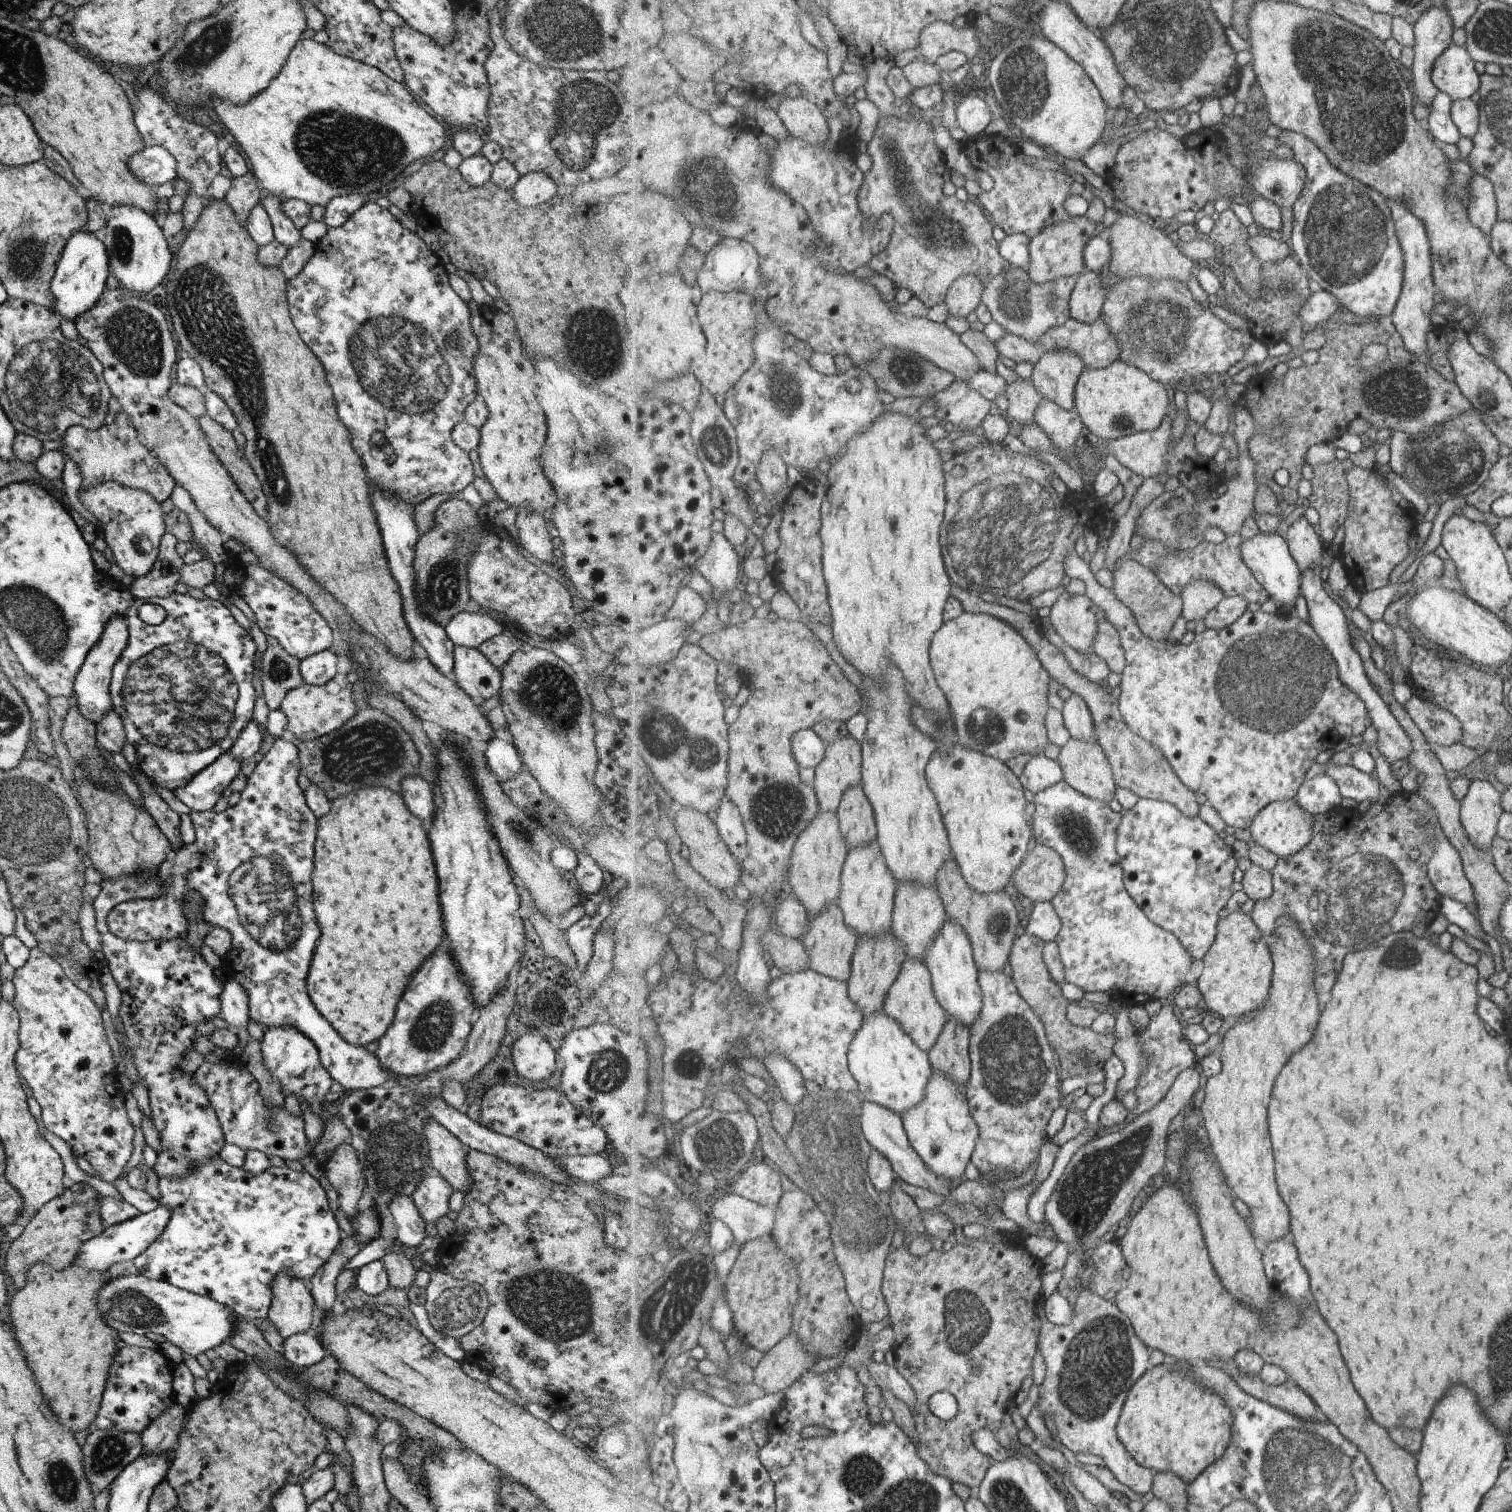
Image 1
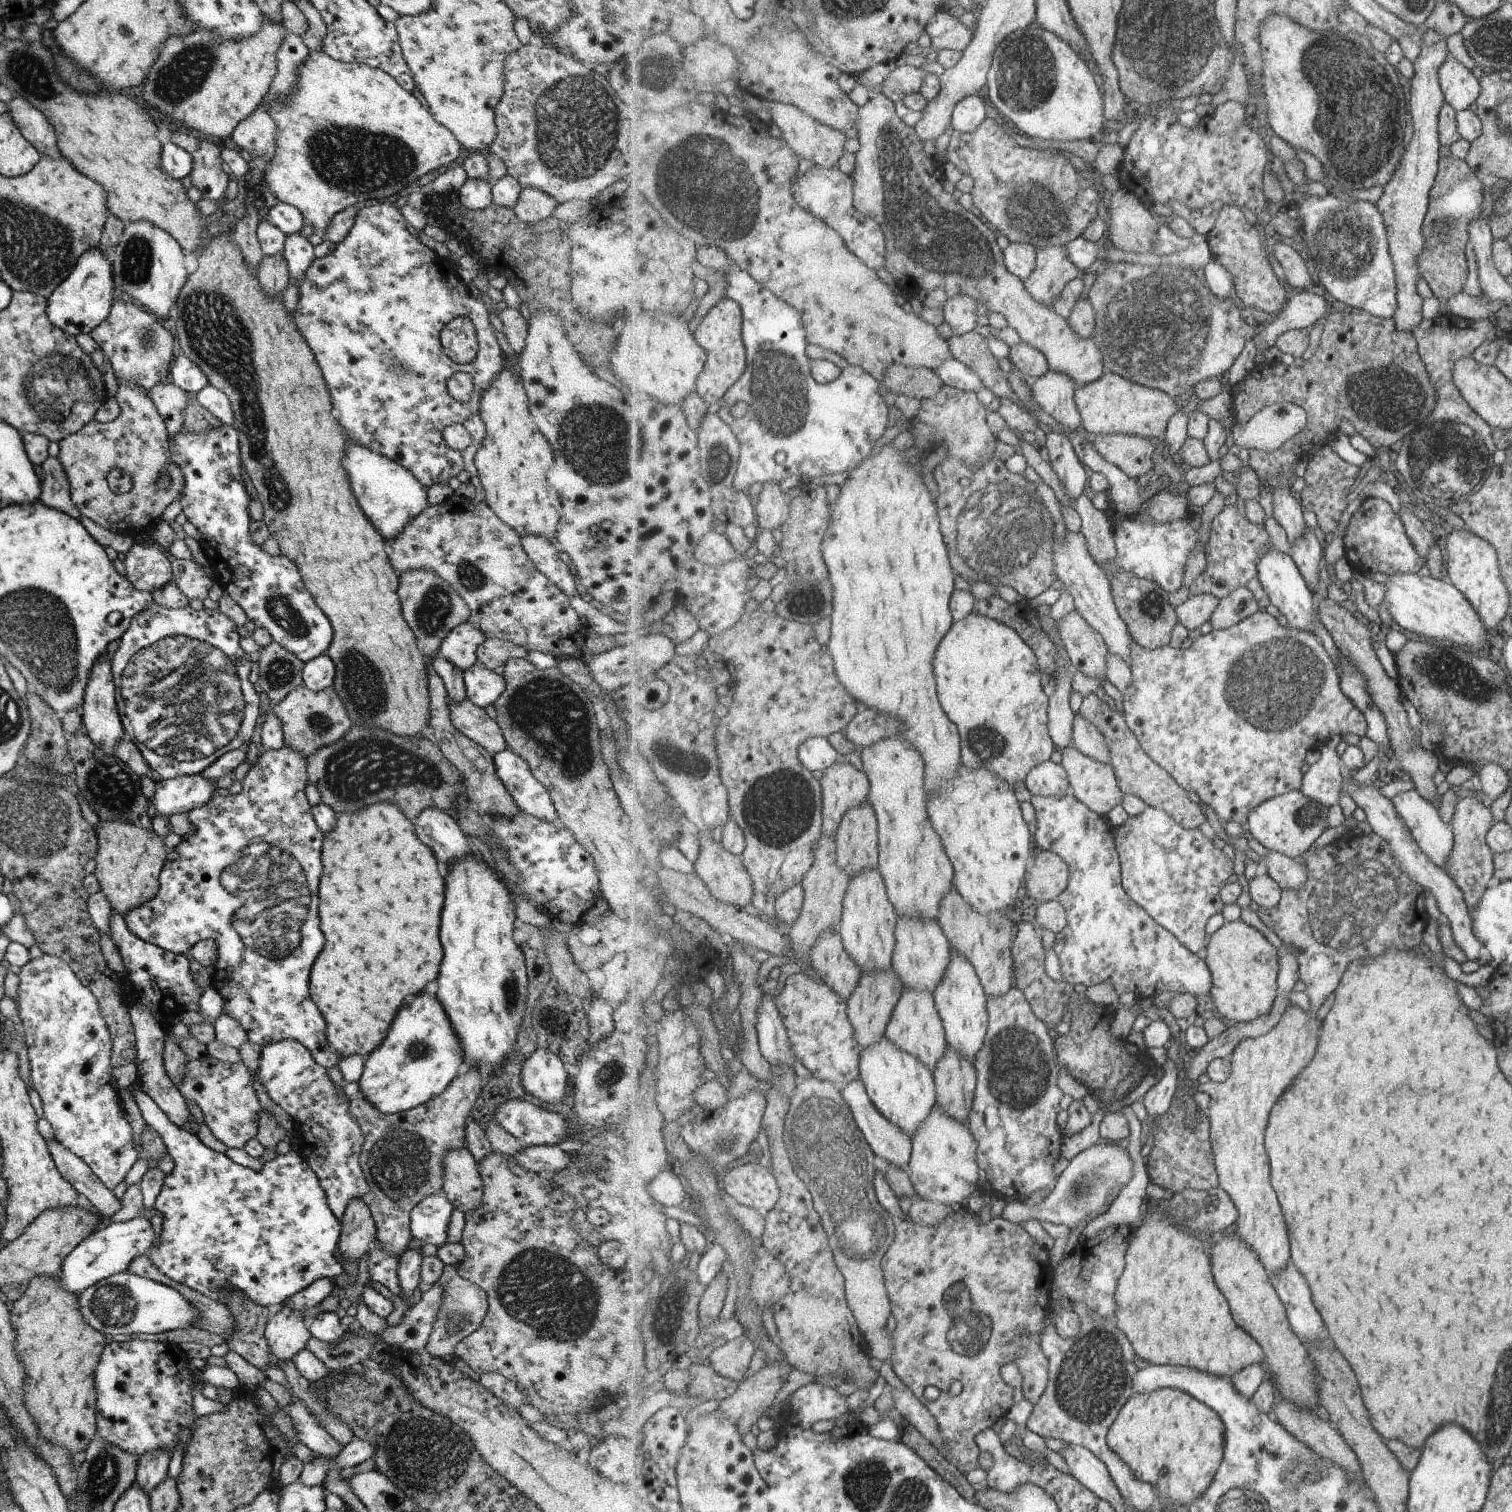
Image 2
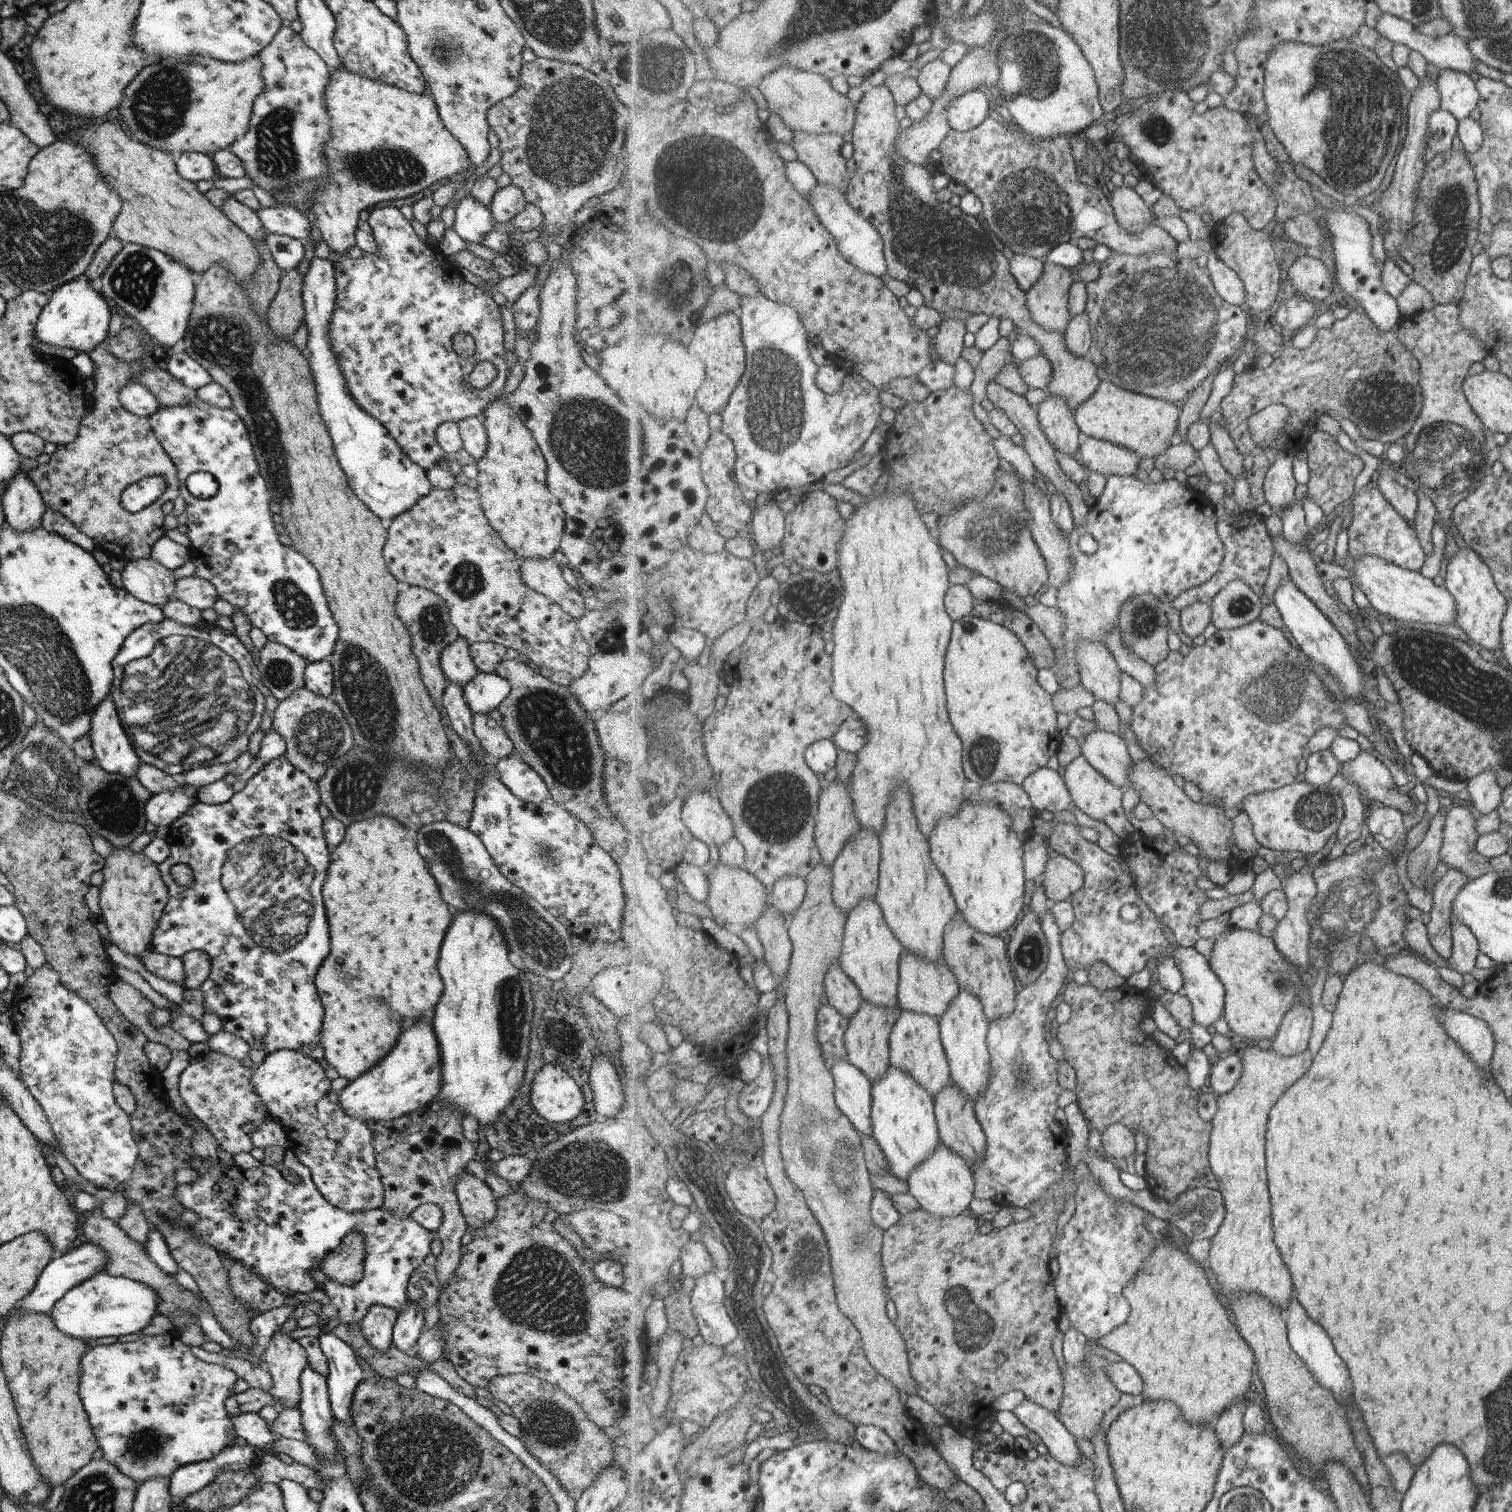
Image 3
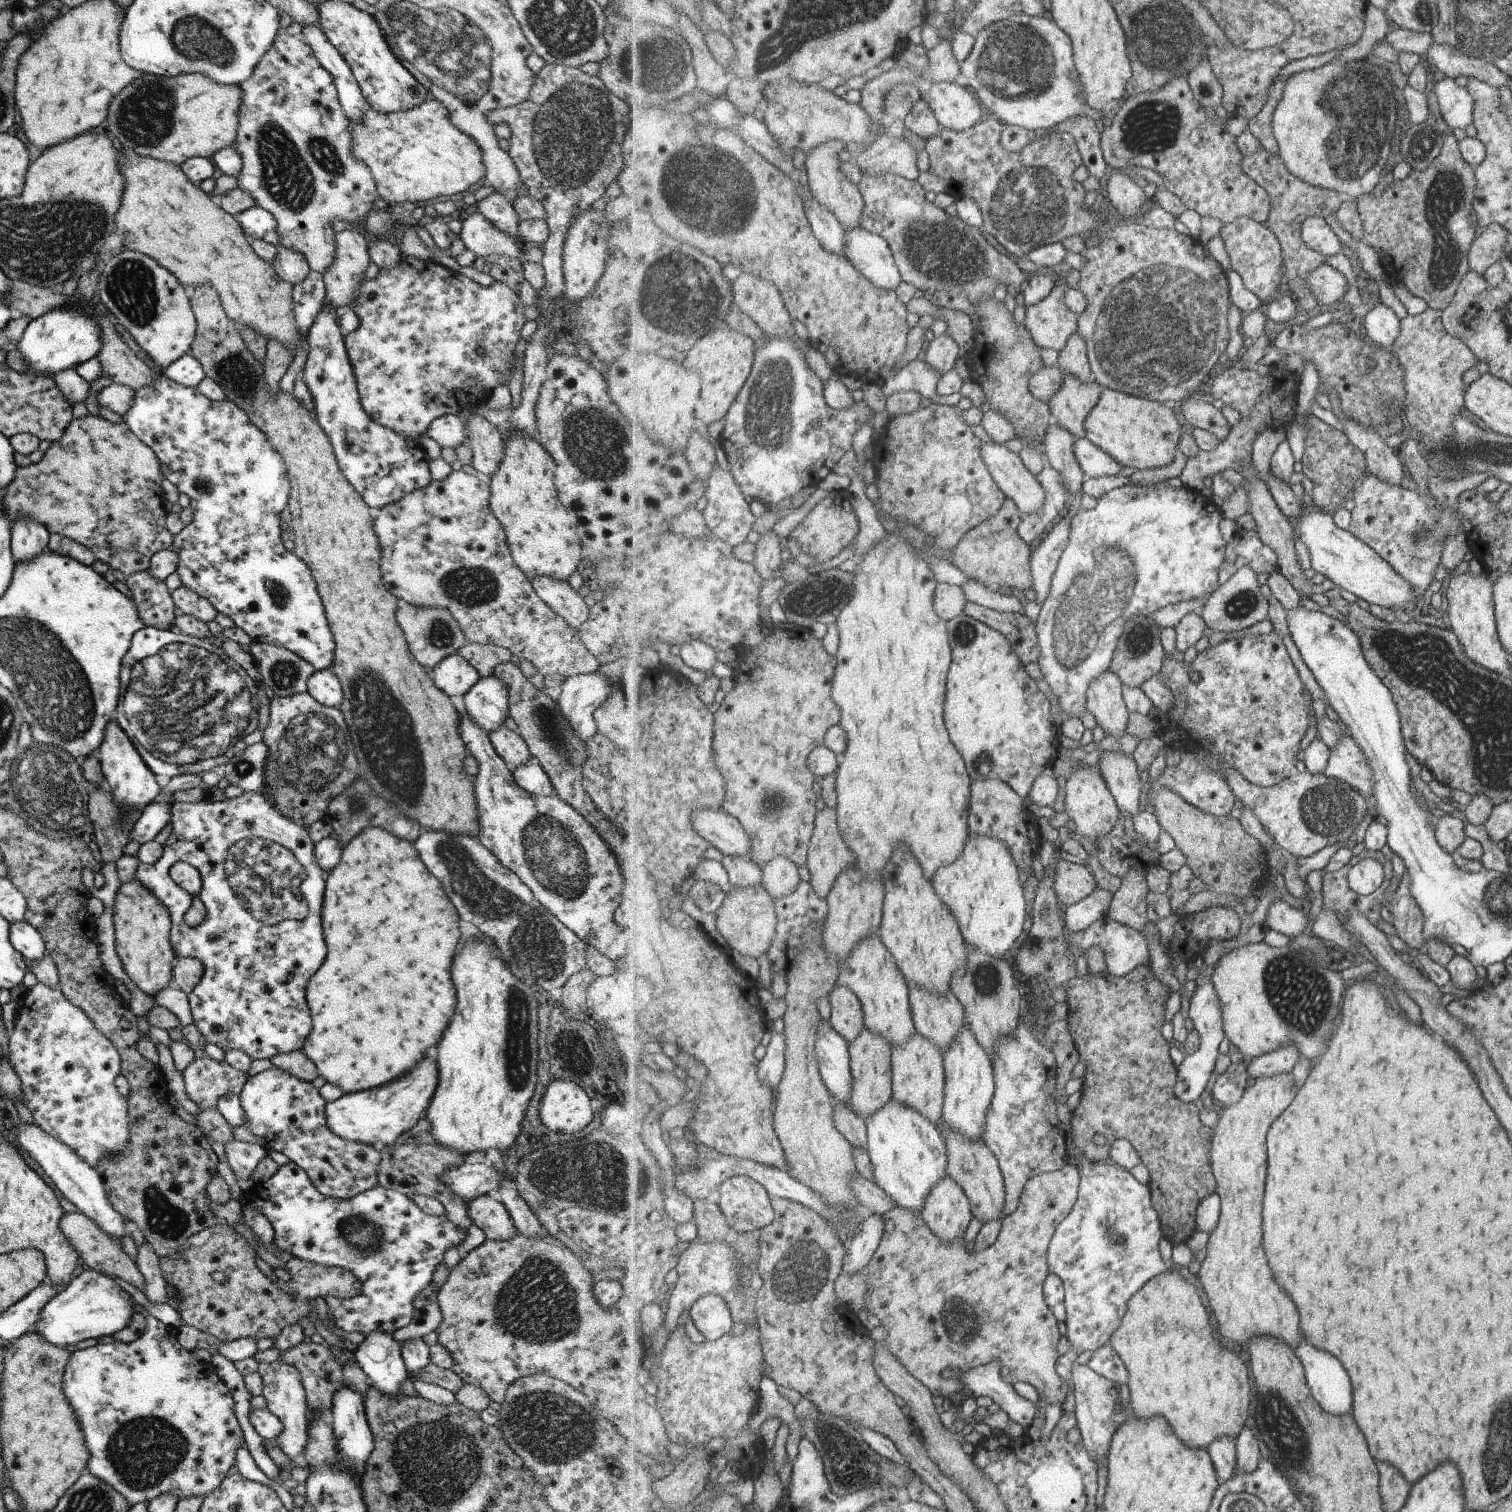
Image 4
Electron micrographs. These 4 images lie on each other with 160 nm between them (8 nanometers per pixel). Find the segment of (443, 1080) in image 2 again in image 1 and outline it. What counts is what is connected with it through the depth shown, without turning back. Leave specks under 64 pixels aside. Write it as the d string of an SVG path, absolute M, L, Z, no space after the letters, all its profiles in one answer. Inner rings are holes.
M443 942L443 946L425 958L421 962L423 966L413 972L397 1001L392 1023L378 1040L378 1049L373 1052L380 1067L398 1079L448 1065L459 1056L470 1031L475 1015L474 1002L470 988L446 951L446 946Z

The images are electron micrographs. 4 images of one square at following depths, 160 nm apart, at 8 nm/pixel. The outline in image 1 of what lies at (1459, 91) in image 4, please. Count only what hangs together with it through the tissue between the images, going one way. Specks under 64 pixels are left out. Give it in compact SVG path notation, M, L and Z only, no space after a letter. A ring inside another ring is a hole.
M1452 44L1435 61L1432 72L1435 86L1454 101L1471 98L1480 86L1473 61L1465 45Z

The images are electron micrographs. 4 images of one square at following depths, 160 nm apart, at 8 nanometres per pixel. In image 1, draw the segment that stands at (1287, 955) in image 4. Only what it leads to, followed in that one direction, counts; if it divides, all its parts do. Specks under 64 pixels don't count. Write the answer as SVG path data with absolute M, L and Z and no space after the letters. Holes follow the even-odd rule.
M1243 910L1220 919L1216 941L1199 964L1194 980L1208 1010L1219 1013L1227 1020L1242 1018L1264 1005L1271 994L1274 971L1269 941L1252 915Z

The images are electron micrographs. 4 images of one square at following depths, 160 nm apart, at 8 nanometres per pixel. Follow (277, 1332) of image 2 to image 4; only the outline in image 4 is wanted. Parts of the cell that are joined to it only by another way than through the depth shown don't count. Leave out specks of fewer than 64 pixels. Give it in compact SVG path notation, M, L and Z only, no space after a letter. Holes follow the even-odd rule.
M279 1360L270 1364L261 1362L258 1364L257 1372L263 1385L260 1396L265 1400L266 1410L281 1422L281 1432L275 1436L275 1442L277 1442L279 1450L293 1463L298 1454L305 1452L307 1434L309 1434L309 1430L307 1430L307 1426L309 1426L308 1410L303 1386L299 1380L299 1372L295 1370L294 1366L289 1366Z

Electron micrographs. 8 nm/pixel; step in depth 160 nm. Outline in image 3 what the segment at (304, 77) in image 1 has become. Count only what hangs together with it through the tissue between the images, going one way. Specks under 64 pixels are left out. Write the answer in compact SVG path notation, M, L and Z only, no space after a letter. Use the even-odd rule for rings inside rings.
M343 67L339 72L331 72L329 70L329 84L324 90L324 107L329 116L329 138L322 150L322 154L328 163L330 169L328 170L328 177L325 179L325 185L319 188L319 191L313 191L310 202L313 217L312 224L316 226L321 233L320 238L322 242L328 247L329 252L345 253L350 247L354 246L354 231L352 227L357 220L356 215L360 210L366 207L371 207L377 202L391 202L397 198L407 198L412 194L417 194L423 188L427 188L433 182L451 178L453 174L459 174L462 170L472 169L474 166L471 164L470 159L466 156L466 150L455 140L449 131L443 126L443 123L438 119L437 109L433 99L425 94L413 94L403 89L398 89L396 86L381 84L381 82L371 82L367 78L359 78L357 74L349 74Z

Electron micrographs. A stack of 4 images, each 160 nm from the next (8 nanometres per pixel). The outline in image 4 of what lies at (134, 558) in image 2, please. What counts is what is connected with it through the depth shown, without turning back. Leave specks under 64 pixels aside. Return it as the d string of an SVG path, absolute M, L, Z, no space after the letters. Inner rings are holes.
M147 569L125 578L132 602L137 610L137 618L144 627L168 630L176 615L170 592L164 582L153 578Z

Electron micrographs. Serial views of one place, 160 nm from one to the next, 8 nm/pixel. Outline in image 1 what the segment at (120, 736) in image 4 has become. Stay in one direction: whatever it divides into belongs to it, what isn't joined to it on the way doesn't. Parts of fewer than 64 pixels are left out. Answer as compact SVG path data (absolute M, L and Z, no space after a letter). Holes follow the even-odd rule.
M121 615L109 617L104 624L103 630L97 639L97 642L89 649L85 655L82 665L74 676L72 684L72 692L76 698L75 704L78 711L85 720L91 721L93 724L98 723L101 717L111 709L109 683L110 672L112 666L117 662L119 655L123 652L126 642L128 641L128 630L124 616Z

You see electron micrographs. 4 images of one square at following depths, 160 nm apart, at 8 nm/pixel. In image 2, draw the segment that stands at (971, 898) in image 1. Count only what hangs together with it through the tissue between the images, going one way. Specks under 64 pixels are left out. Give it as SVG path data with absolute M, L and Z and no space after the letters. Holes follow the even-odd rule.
M957 888L949 890L941 906L939 926L948 936L952 952L963 954L976 967L978 978L987 996L1001 998L1011 992L1013 984L1014 959L1011 956L1011 944L1017 934L1015 927L1016 912L996 912L981 915L957 892Z

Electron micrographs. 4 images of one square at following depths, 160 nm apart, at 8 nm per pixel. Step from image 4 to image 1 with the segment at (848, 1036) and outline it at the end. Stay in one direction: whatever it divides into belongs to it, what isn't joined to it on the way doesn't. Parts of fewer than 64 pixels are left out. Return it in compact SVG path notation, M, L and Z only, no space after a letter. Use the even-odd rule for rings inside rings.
M839 902L829 905L824 913L812 920L809 932L803 938L803 943L810 956L810 968L819 974L848 982L852 976L852 962L859 940L858 932L845 922Z

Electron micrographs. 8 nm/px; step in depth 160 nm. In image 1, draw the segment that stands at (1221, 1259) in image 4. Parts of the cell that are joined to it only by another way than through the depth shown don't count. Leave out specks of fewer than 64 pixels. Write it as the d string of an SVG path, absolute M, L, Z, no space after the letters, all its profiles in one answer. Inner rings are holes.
M1291 917L1279 920L1276 933L1271 934L1269 940L1274 960L1271 994L1256 1016L1234 1024L1222 1037L1217 1049L1222 1069L1219 1074L1208 1077L1205 1098L1199 1107L1208 1145L1236 1198L1251 1209L1253 1234L1265 1244L1289 1232L1291 1216L1277 1190L1267 1108L1279 1072L1289 1056L1313 1038L1322 1012L1316 987L1316 966L1319 965L1316 950L1300 923Z

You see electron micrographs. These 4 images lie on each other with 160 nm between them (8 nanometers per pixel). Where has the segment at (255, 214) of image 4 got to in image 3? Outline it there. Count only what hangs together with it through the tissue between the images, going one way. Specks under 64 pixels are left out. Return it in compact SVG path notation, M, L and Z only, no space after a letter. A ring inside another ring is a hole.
M259 205L254 213L258 216L260 224L263 224L266 233L289 236L302 243L313 225L307 221L303 211L291 205L264 208Z

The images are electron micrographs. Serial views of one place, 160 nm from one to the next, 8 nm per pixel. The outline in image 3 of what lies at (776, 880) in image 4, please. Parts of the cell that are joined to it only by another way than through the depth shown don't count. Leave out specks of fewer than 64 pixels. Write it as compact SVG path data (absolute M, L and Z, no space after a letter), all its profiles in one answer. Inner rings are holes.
M784 877L775 882L771 902L782 915L793 917L801 909L807 894L808 884L805 879Z

